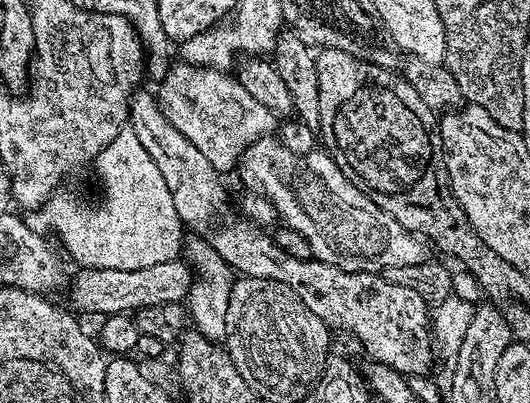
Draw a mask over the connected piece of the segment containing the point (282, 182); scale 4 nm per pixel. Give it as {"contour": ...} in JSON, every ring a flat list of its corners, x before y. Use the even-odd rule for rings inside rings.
{"contour":[[265,137,254,140,243,151,256,159,256,163,248,167,248,179,252,179,248,187,271,199,279,218,285,224,295,227,298,233,302,233,302,237,312,235,312,239,336,239,332,247,344,247,344,259,332,259,330,265,350,271,382,273,388,266,418,265,426,259,425,244,417,236,406,230,394,216,388,219,390,213,380,215,380,206,372,207,374,201,368,203,371,199,369,196,364,199,368,192,358,185,348,187,348,183,344,183,346,173,342,173,342,169,327,150,313,149,307,154,296,154,287,142,279,143,276,137],[348,191,356,191,356,195,348,199]]}

